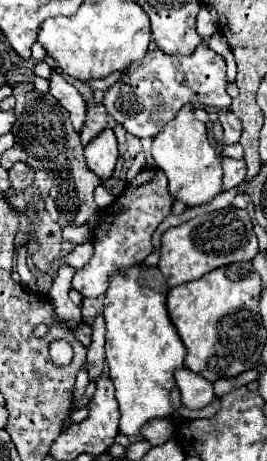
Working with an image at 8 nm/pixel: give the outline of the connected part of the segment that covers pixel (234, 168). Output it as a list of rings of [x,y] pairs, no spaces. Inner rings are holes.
[[[221,155],[221,163],[223,163],[223,189],[231,189],[245,179],[247,175],[245,159],[233,159]]]

